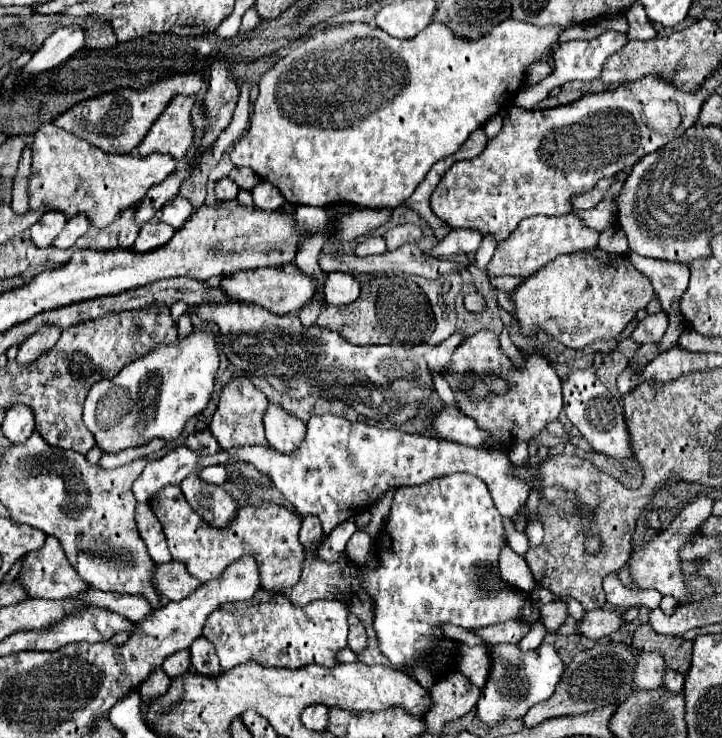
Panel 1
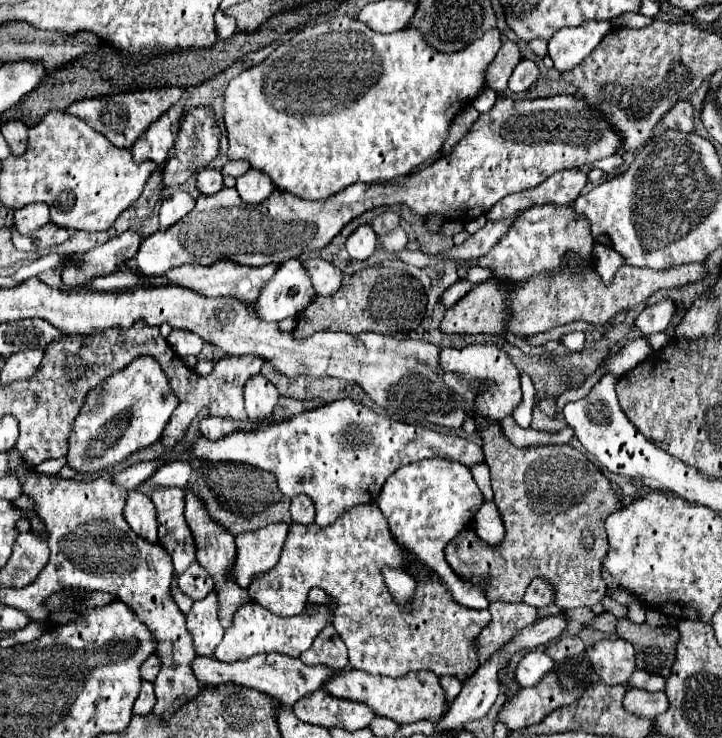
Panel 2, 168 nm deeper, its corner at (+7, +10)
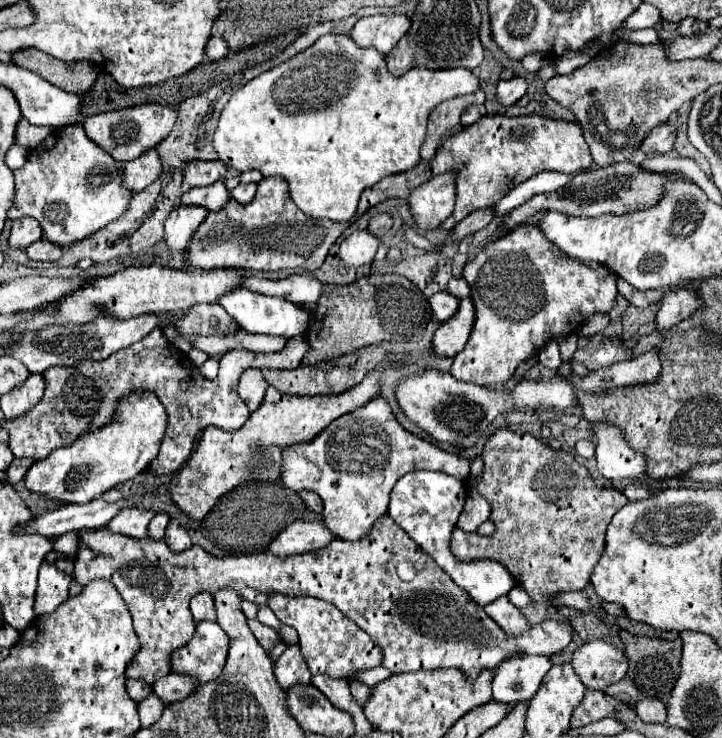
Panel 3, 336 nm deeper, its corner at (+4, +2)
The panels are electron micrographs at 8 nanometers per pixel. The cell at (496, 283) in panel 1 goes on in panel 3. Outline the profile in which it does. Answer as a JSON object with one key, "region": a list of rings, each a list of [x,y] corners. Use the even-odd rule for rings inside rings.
{"region":[[[451,278],[447,284],[447,292],[453,294],[455,298],[467,298],[469,296],[469,286],[465,286],[463,278]]]}

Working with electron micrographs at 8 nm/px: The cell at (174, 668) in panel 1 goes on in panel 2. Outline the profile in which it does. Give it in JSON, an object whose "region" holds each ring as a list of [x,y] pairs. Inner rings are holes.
{"region":[[[152,654],[152,656],[142,664],[142,670],[140,670],[142,680],[154,680],[156,674],[160,672],[160,668],[162,668],[162,662],[160,662],[158,654]]]}

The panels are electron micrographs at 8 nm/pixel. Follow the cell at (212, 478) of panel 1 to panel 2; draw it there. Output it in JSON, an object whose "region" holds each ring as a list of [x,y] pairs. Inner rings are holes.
{"region":[[[182,460],[168,462],[168,464],[164,464],[150,480],[146,480],[146,482],[140,486],[140,490],[142,490],[144,494],[150,494],[150,490],[152,490],[154,486],[164,486],[164,484],[166,484],[166,486],[180,486],[180,488],[184,488],[184,486],[188,484],[192,472],[194,472],[194,468],[192,468],[190,462],[182,462]]]}

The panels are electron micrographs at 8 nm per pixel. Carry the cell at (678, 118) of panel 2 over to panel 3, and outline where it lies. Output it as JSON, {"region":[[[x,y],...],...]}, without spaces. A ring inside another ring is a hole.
{"region":[[[661,124],[647,134],[647,138],[639,146],[639,152],[643,152],[645,156],[665,154],[673,150],[673,142],[675,142],[675,128],[669,124]]]}

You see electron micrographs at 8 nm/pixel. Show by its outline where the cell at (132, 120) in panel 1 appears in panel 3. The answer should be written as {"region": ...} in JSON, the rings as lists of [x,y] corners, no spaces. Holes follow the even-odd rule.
{"region":[[[145,104],[145,106],[133,106],[125,110],[115,110],[109,114],[97,114],[85,120],[83,128],[97,146],[101,146],[107,154],[111,154],[117,162],[129,162],[139,158],[143,152],[155,148],[159,142],[163,142],[169,132],[173,130],[173,124],[177,120],[177,112],[171,106],[157,106],[157,104]]]}

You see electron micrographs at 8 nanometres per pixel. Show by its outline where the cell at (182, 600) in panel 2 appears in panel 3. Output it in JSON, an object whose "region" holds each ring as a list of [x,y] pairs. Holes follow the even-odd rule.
{"region":[[[171,520],[169,526],[167,526],[165,544],[167,544],[173,552],[183,552],[183,550],[187,550],[187,548],[193,546],[193,542],[191,542],[189,534],[185,532],[185,528],[179,526],[175,520]]]}

